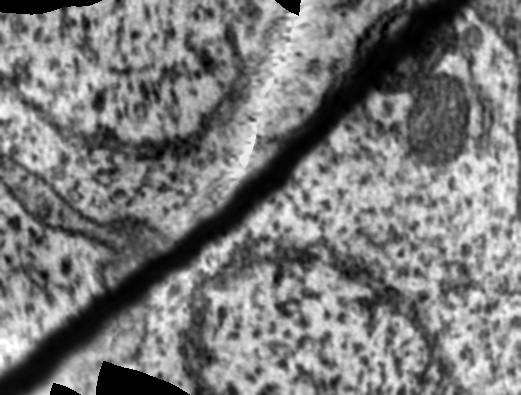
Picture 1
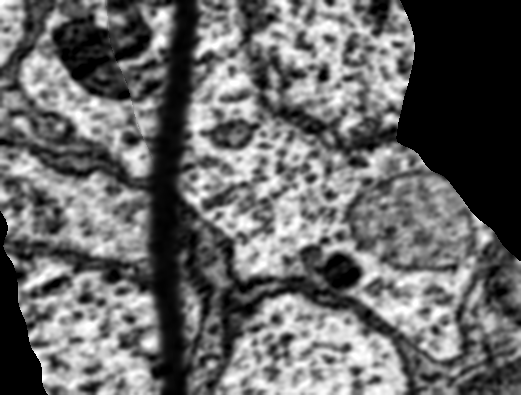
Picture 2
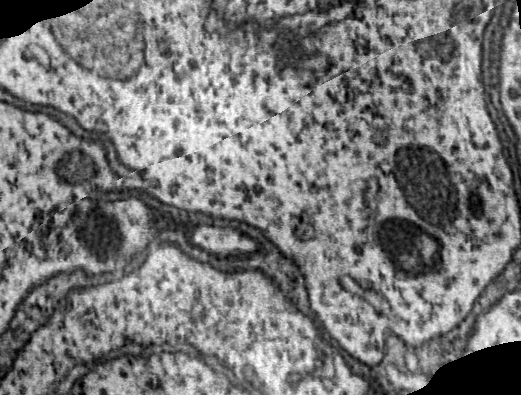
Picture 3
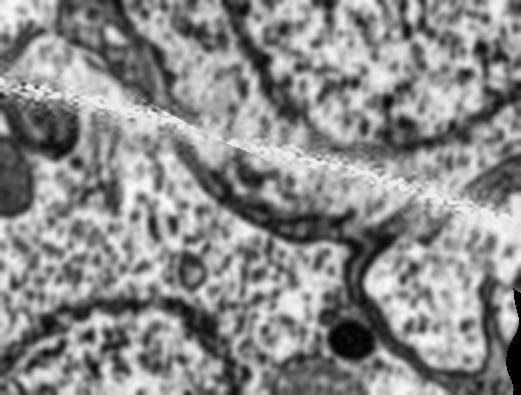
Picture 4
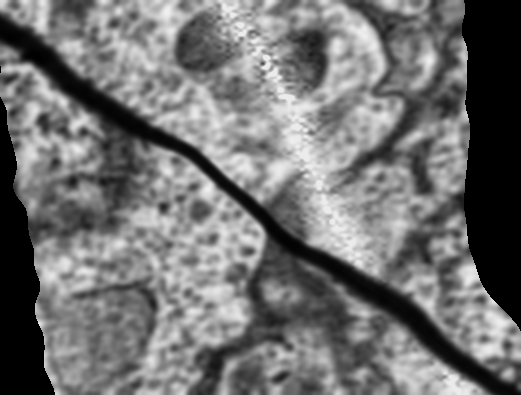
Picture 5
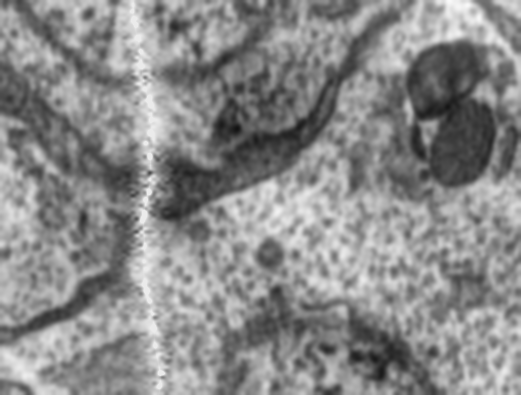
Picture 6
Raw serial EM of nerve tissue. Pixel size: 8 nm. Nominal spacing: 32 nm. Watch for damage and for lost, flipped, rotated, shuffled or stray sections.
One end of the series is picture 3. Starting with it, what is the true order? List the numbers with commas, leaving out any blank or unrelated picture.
3, 5, 6, 1, 2, 4

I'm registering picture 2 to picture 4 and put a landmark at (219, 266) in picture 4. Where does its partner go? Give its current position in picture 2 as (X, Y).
(231, 163)

